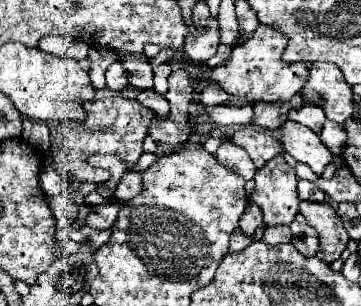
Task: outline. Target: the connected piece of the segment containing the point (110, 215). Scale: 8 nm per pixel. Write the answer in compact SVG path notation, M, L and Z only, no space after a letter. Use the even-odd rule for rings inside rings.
M109 201L109 203L101 203L101 205L91 205L89 207L89 215L85 219L85 225L97 231L109 229L113 227L117 213L121 209L121 201Z

